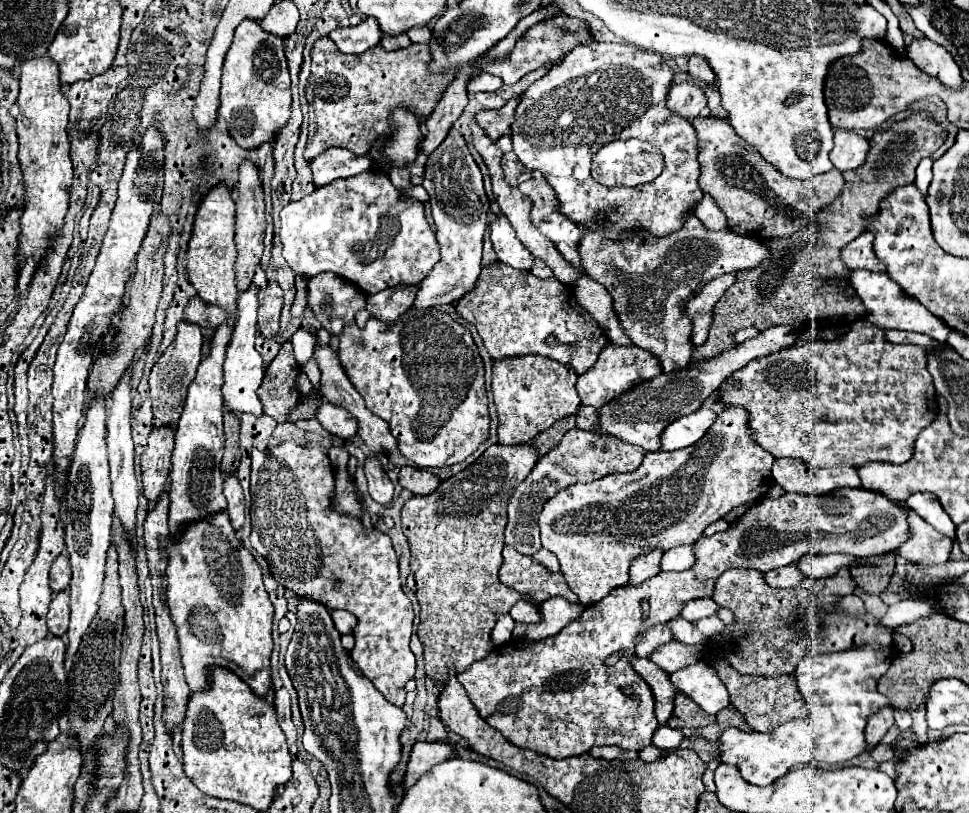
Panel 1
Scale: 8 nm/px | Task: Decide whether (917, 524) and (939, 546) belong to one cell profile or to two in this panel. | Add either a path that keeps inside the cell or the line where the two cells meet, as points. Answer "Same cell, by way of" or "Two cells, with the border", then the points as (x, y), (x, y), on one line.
Same cell, by way of (925, 538)

